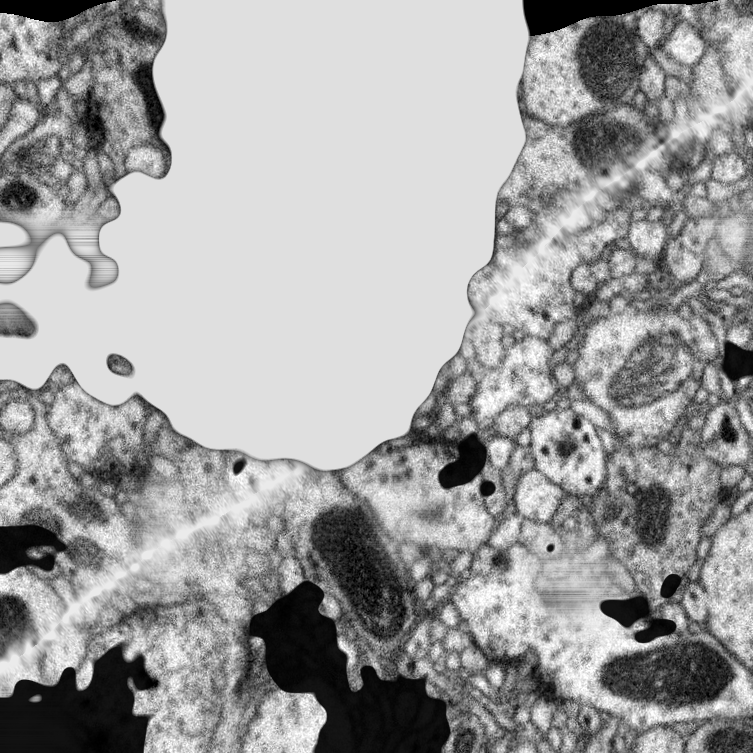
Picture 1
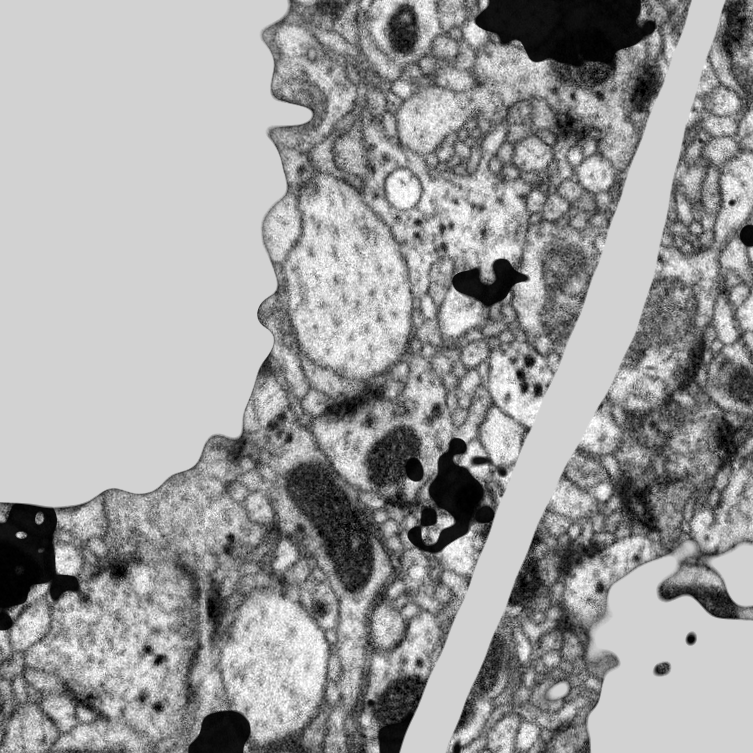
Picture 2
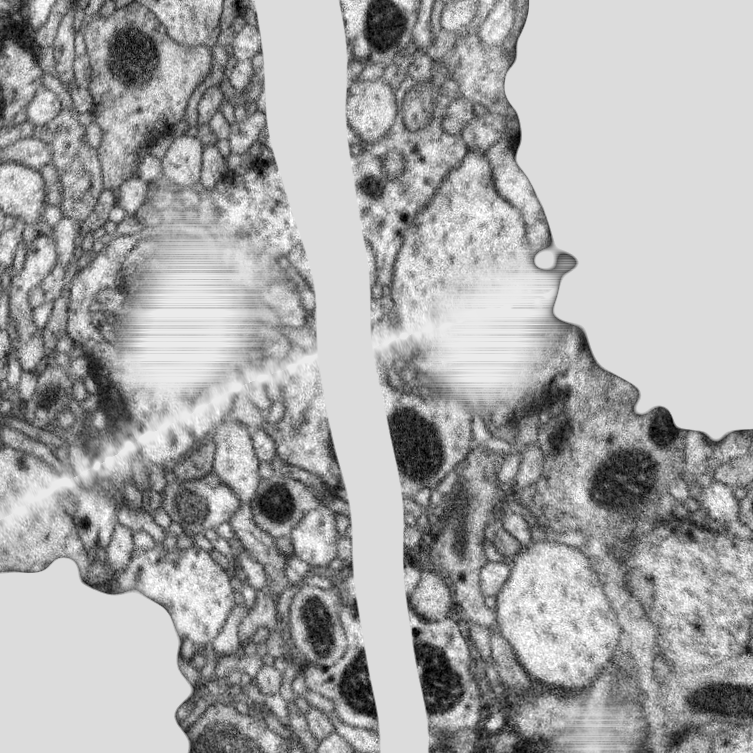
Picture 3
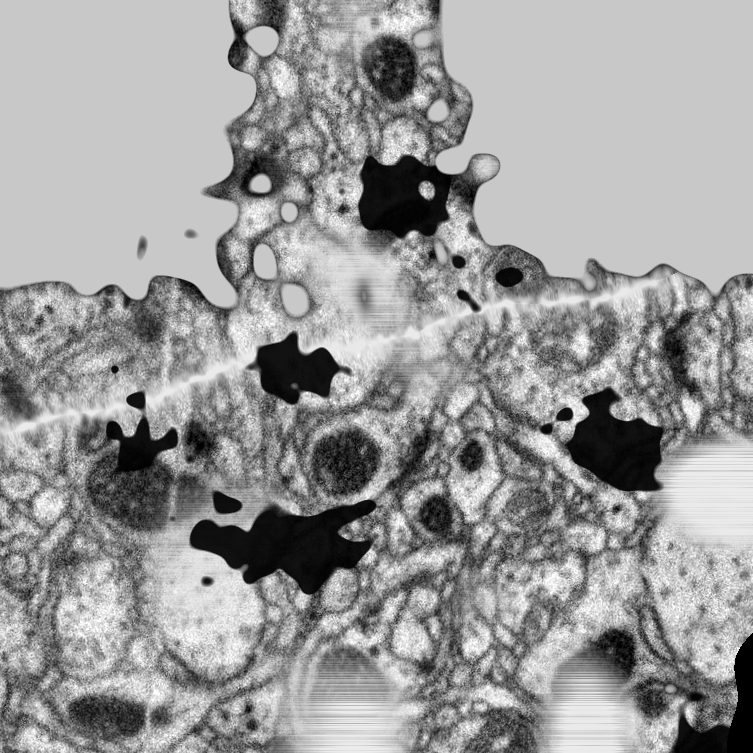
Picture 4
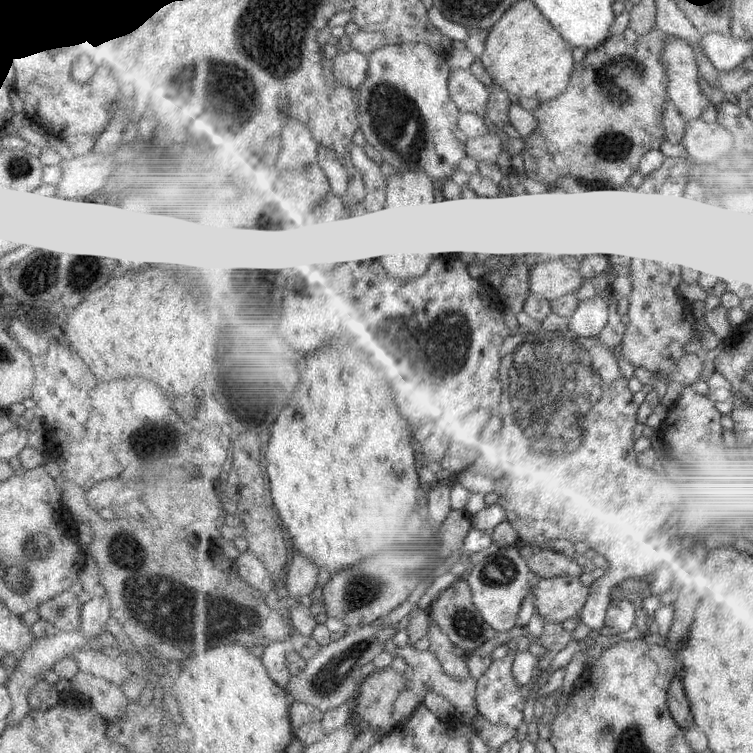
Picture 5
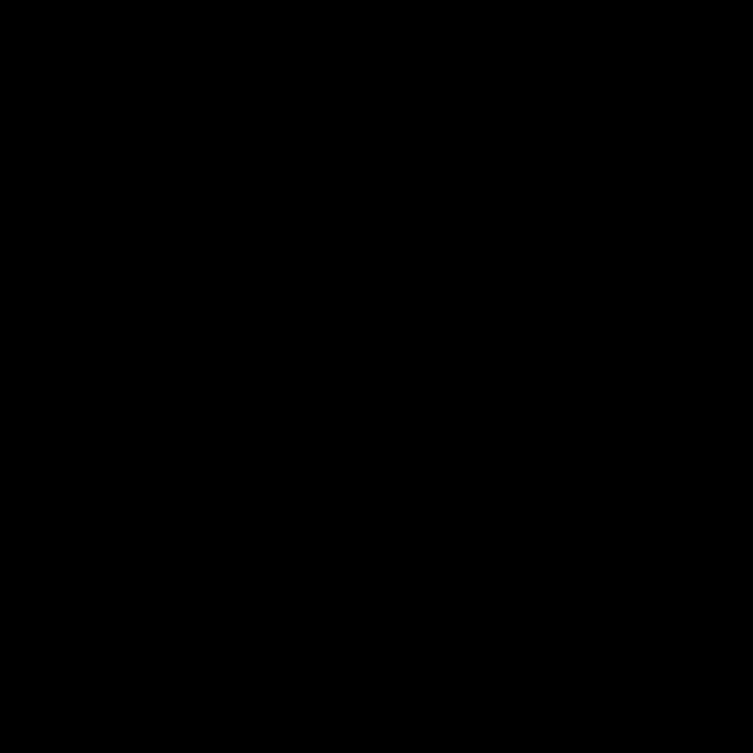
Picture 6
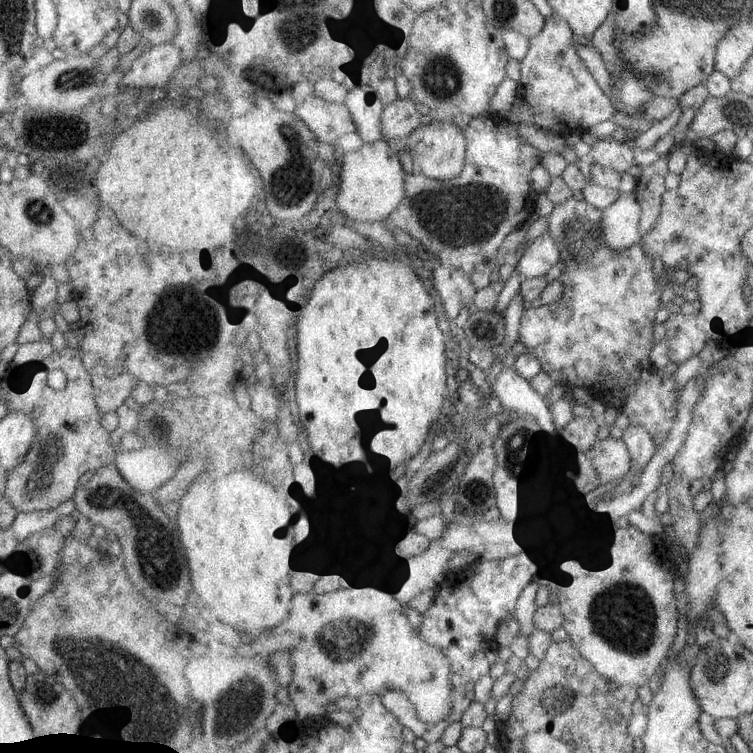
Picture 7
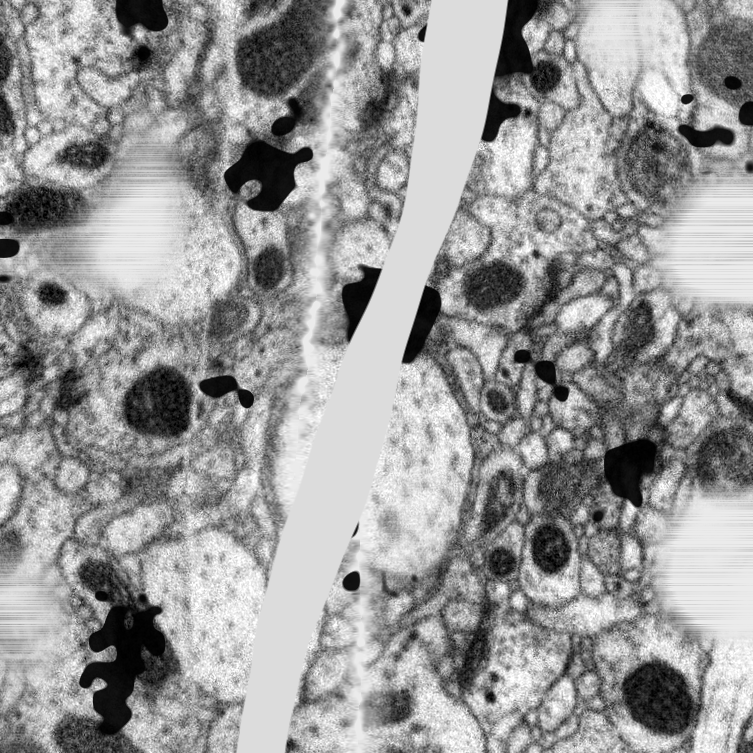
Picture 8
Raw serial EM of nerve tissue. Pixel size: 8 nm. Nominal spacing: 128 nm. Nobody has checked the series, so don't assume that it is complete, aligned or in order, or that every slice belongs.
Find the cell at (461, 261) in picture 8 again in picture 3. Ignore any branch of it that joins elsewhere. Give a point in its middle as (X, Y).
(370, 108)

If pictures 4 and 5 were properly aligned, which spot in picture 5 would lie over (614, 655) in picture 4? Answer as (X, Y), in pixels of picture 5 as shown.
(652, 743)

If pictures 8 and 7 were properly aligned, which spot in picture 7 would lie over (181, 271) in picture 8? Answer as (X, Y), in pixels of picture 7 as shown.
(195, 192)

